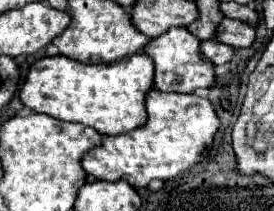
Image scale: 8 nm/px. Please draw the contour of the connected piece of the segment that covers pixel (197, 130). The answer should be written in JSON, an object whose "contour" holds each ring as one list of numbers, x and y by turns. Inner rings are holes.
{"contour":[[150,90,146,108,148,122,142,128,122,136,108,136,104,138,102,146,84,154,82,166,86,174,106,182,122,178,134,188,146,188,152,180,168,182,202,162,204,150,212,148,214,136,220,128,220,118,216,116,208,98]]}

